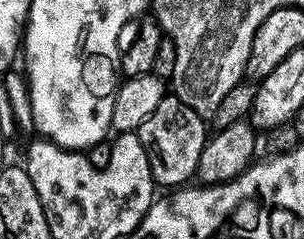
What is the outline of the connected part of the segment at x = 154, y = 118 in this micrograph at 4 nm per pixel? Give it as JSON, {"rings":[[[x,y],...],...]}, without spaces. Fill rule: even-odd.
{"rings":[[[165,95],[138,132],[142,147],[146,147],[146,159],[150,159],[152,180],[157,186],[184,187],[195,178],[198,159],[202,155],[202,147],[208,142],[210,129],[194,107],[186,107],[186,103],[175,95]]]}

